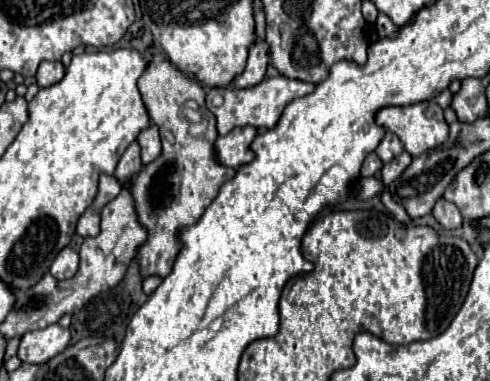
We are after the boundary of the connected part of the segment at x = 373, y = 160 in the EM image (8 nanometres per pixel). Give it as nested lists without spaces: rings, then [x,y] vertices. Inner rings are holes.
[[[371,153],[371,155],[367,155],[367,159],[363,161],[361,175],[363,175],[363,177],[373,177],[379,169],[381,169],[381,159],[379,159],[375,153]]]

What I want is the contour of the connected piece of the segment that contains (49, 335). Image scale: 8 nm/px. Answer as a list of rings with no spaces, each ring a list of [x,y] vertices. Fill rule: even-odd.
[[[49,325],[45,329],[27,331],[19,343],[19,359],[23,363],[47,363],[69,345],[69,329],[61,325]]]

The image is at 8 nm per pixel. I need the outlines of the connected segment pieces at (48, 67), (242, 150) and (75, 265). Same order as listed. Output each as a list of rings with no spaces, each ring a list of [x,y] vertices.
[[[43,61],[37,69],[37,85],[39,87],[49,87],[59,83],[59,79],[63,79],[65,75],[65,67],[61,61]]]
[[[235,127],[231,133],[217,137],[213,151],[215,161],[227,167],[239,167],[239,163],[247,163],[251,155],[247,155],[247,143],[255,139],[255,127]]]
[[[65,247],[57,257],[55,261],[51,263],[49,267],[49,273],[57,279],[57,281],[65,281],[65,279],[71,279],[79,269],[79,255],[77,251],[73,251],[71,247]]]

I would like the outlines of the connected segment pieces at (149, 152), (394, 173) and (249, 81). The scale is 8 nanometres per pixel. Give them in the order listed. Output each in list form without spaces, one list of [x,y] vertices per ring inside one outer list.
[[[151,125],[145,131],[141,131],[139,137],[137,137],[137,143],[141,147],[141,161],[143,161],[143,165],[147,165],[147,163],[151,163],[153,159],[159,157],[161,141],[159,141],[159,129],[155,125]]]
[[[403,153],[403,155],[395,157],[393,161],[385,163],[383,169],[381,169],[381,183],[383,183],[383,187],[389,187],[389,183],[395,181],[407,169],[409,163],[411,163],[411,155],[407,155],[407,153]]]
[[[255,43],[249,49],[249,57],[247,57],[247,67],[243,73],[239,73],[239,77],[233,79],[233,87],[237,89],[247,89],[257,85],[263,77],[265,77],[265,69],[269,65],[269,51],[267,51],[267,43]]]

